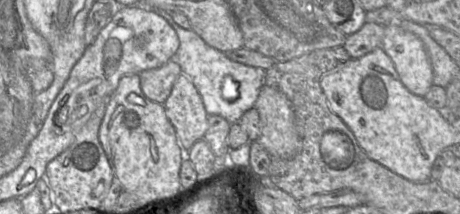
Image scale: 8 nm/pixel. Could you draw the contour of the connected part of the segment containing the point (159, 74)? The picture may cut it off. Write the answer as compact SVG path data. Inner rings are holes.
M174 59L158 68L144 70L139 73L141 90L148 99L164 104L181 73L181 67Z

